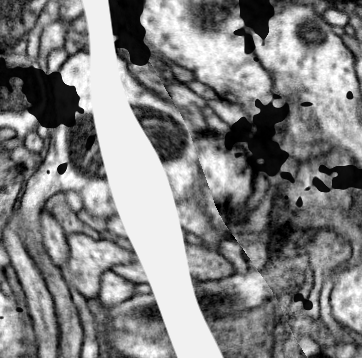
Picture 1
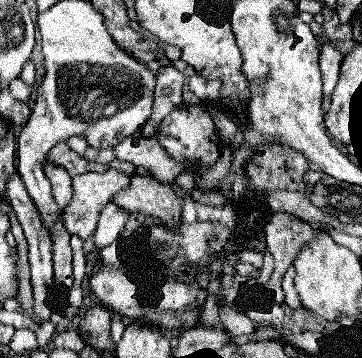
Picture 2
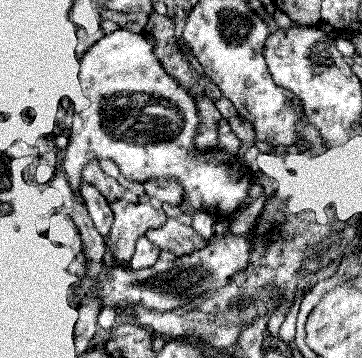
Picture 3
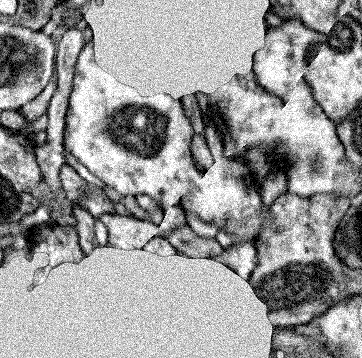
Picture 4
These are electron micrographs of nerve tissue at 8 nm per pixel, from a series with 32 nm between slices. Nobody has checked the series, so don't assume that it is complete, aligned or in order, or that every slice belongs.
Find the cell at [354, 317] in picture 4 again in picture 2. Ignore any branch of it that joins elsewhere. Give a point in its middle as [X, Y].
[330, 276]

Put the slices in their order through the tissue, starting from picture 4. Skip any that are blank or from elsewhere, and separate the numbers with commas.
4, 3, 1, 2

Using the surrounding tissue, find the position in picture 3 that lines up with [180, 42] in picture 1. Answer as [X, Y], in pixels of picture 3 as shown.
[213, 53]

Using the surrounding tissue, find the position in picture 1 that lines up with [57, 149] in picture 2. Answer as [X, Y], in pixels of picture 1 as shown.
[59, 198]

